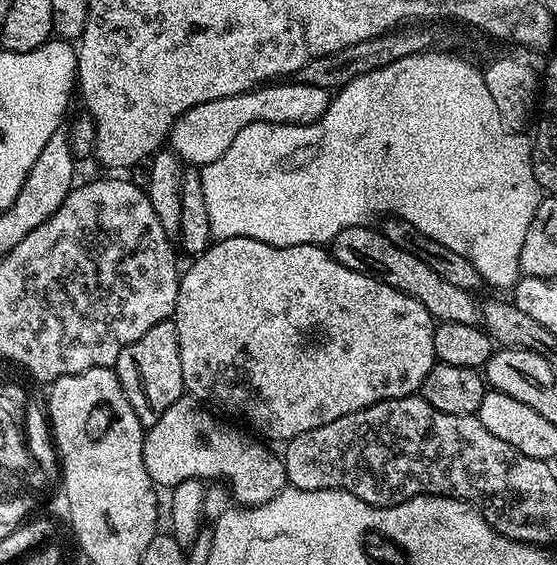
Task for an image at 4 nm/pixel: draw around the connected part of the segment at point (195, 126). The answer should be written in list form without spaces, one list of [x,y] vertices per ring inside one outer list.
[[[296,78],[284,82],[273,82],[268,86],[258,86],[242,96],[217,98],[215,102],[205,102],[184,112],[177,123],[169,131],[168,143],[186,165],[204,166],[215,162],[215,158],[223,158],[227,150],[231,150],[231,142],[243,134],[247,126],[255,122],[268,124],[314,124],[321,120],[329,109],[330,89],[323,86],[307,86]]]

